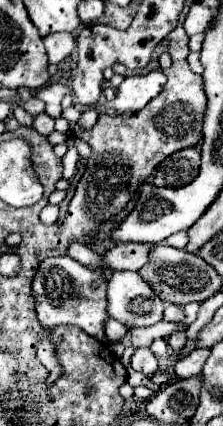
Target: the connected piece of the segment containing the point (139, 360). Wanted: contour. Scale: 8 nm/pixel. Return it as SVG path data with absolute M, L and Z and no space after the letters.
M138 349L132 355L132 369L152 377L156 373L156 369L158 369L158 361L156 361L156 357L154 357L154 353L150 349Z

